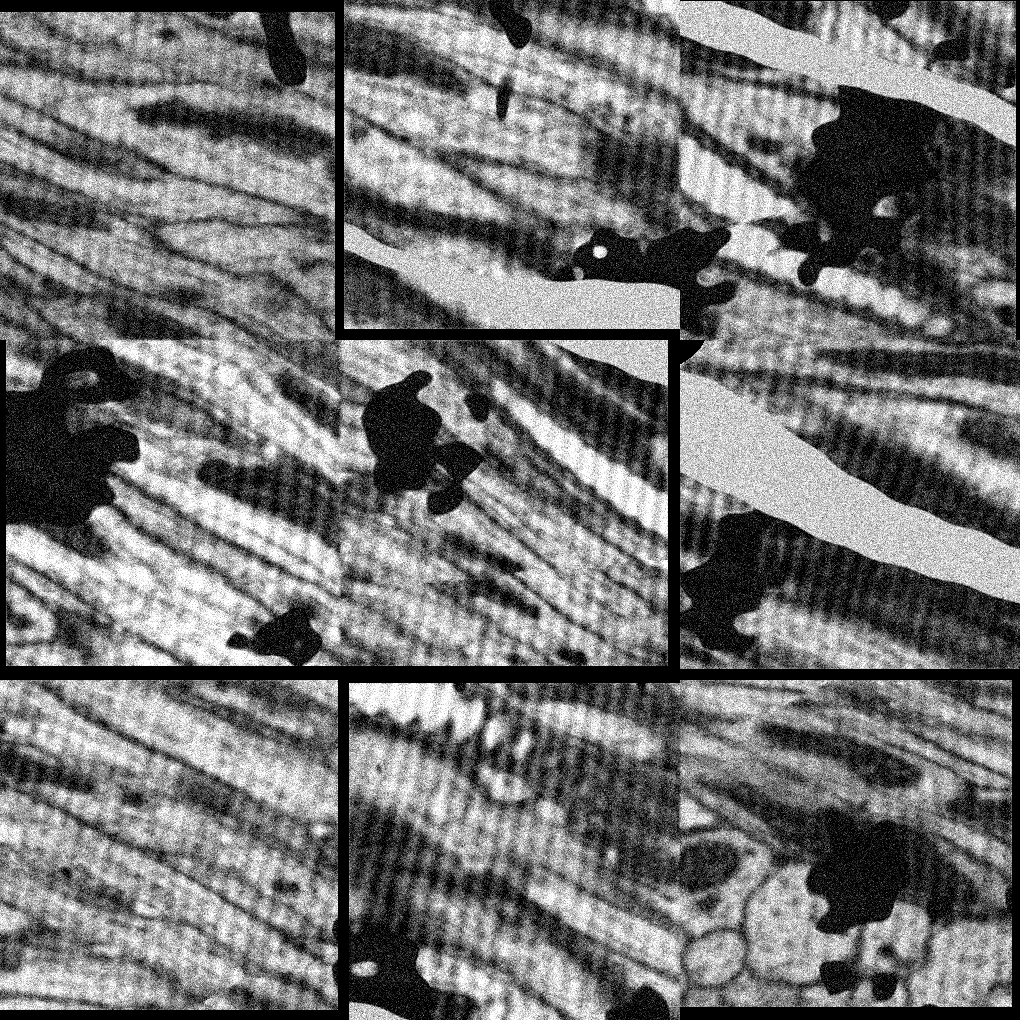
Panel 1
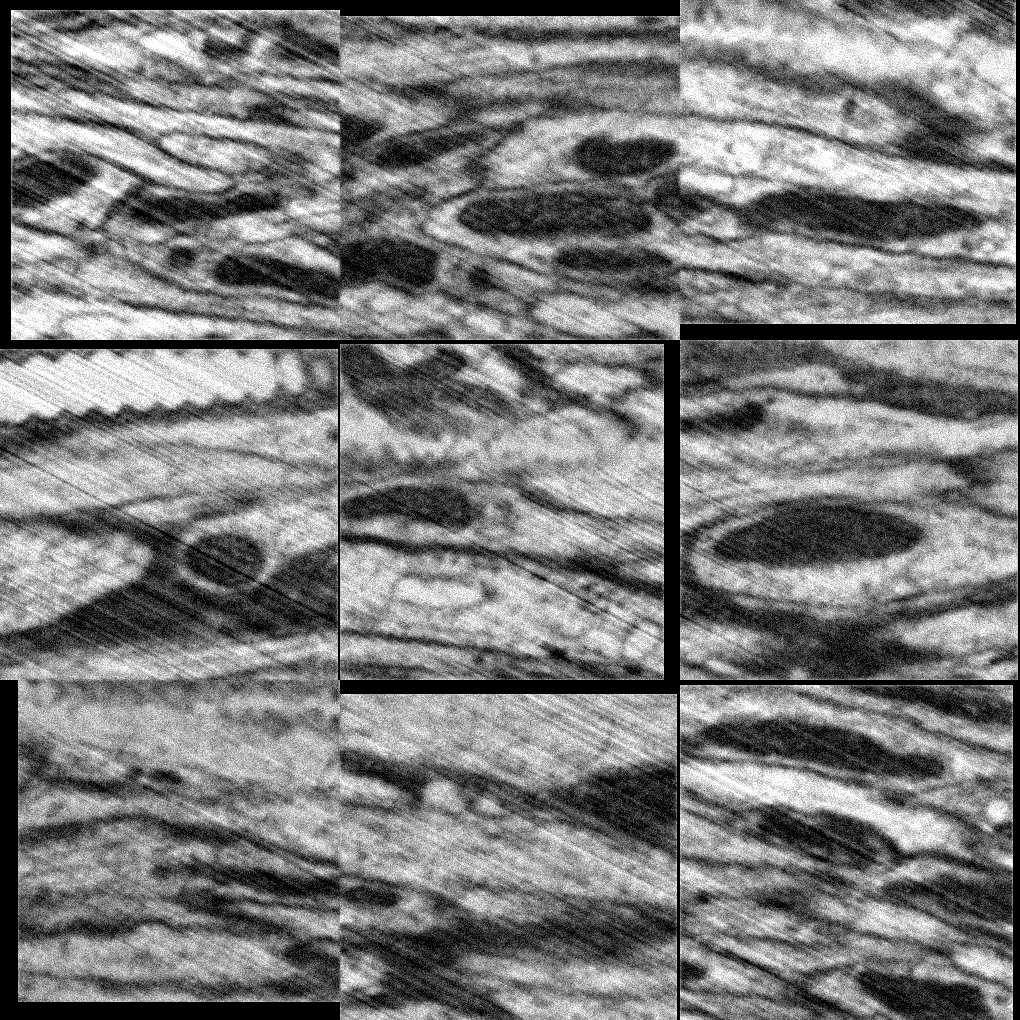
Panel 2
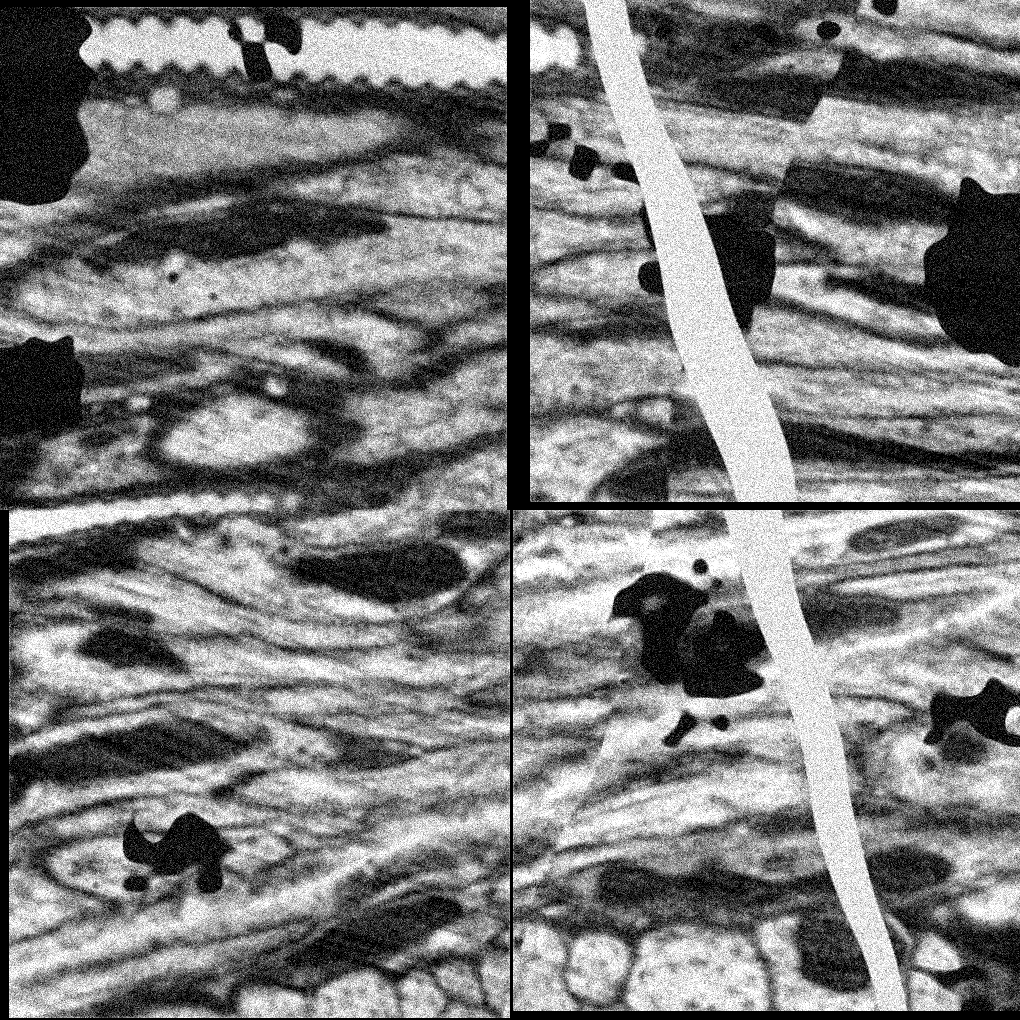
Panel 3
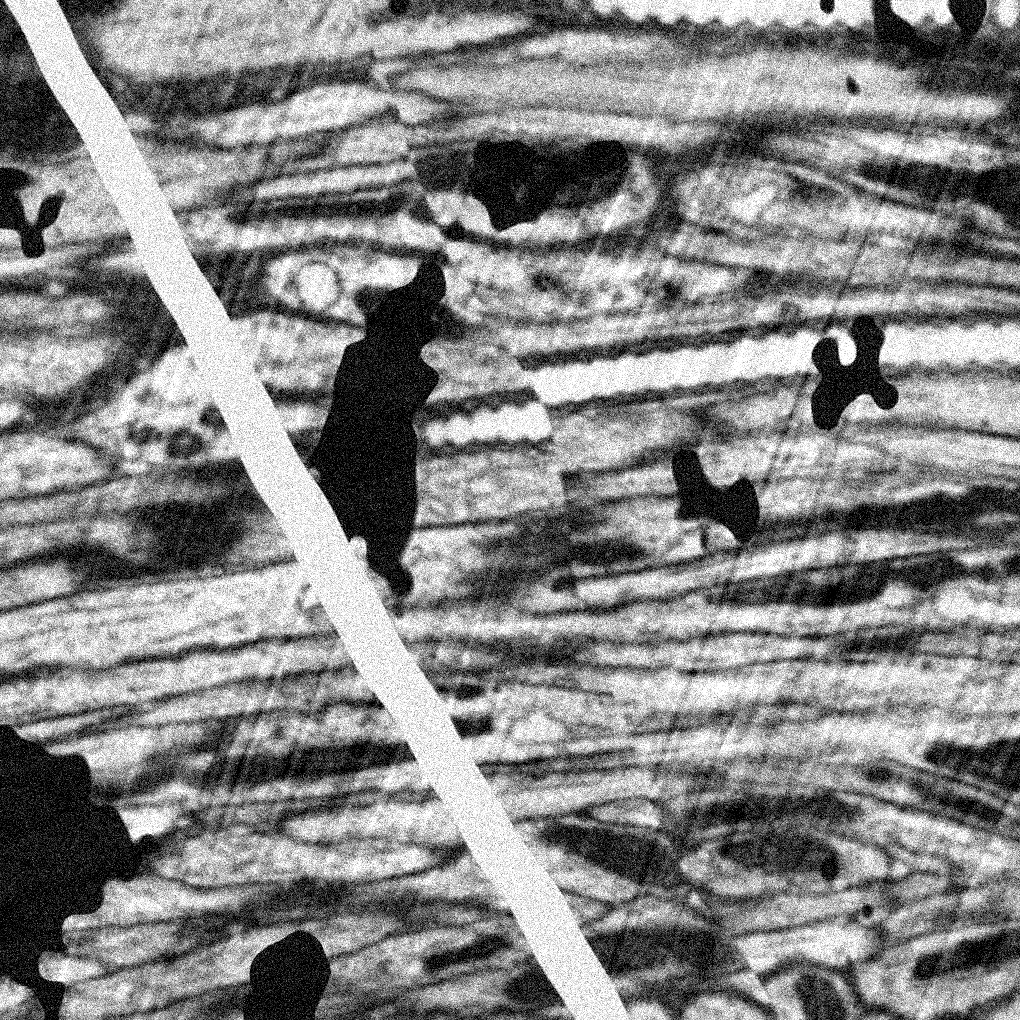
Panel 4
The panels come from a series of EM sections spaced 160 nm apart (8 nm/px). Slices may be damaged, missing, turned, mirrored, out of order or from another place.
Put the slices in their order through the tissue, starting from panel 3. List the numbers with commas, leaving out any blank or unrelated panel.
3, 1, 4, 2

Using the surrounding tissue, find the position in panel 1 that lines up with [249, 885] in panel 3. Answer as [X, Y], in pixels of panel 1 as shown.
[240, 274]

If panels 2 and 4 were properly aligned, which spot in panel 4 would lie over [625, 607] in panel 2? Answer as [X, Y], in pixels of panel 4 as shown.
[3, 636]

